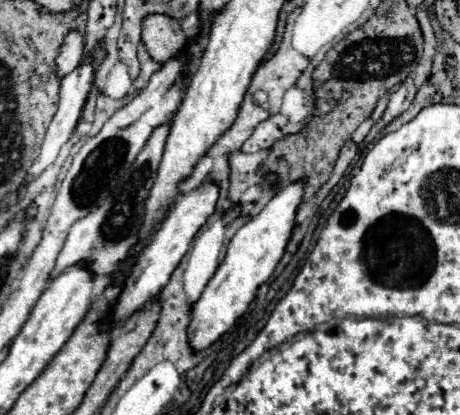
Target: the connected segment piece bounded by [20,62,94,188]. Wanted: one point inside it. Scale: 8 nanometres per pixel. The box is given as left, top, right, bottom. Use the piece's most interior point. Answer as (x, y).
(75, 87)

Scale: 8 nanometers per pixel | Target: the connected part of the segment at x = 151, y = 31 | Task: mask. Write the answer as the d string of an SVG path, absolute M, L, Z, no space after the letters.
M160 14L144 18L142 42L158 64L166 64L168 60L178 58L188 50L188 38L184 36L180 22Z

